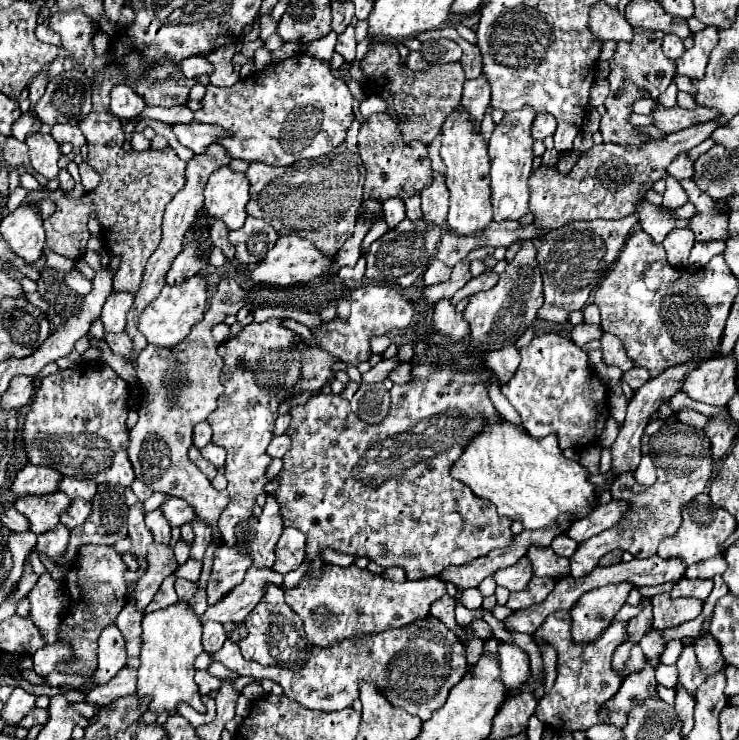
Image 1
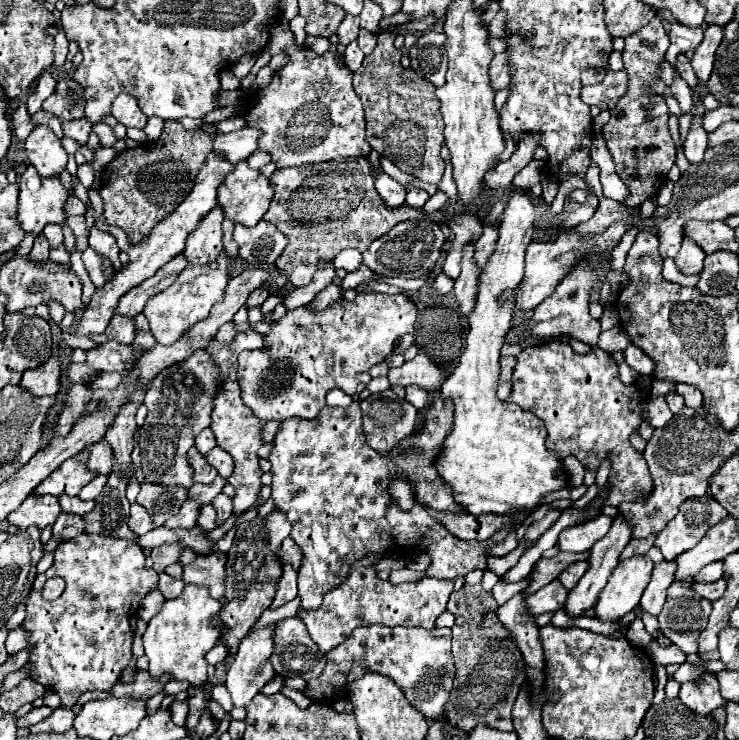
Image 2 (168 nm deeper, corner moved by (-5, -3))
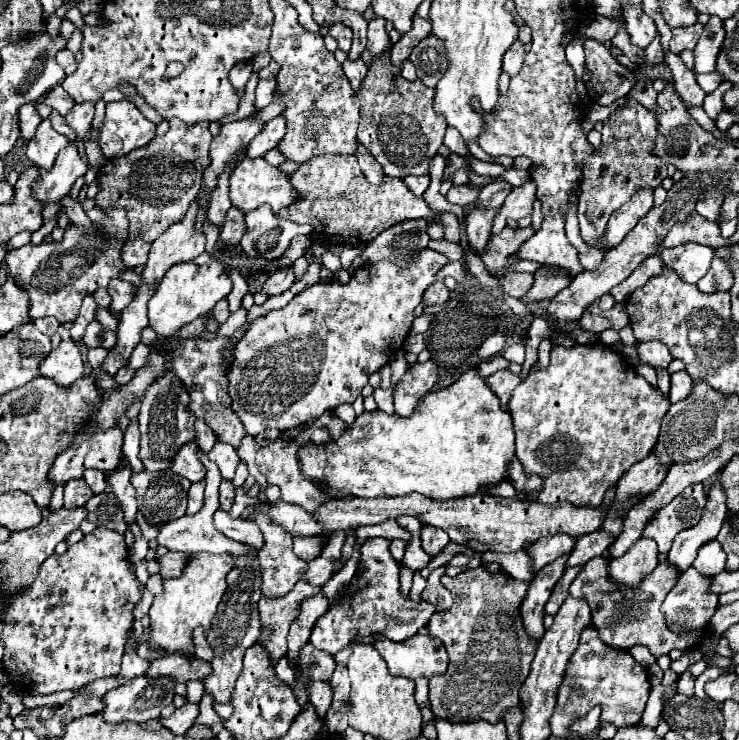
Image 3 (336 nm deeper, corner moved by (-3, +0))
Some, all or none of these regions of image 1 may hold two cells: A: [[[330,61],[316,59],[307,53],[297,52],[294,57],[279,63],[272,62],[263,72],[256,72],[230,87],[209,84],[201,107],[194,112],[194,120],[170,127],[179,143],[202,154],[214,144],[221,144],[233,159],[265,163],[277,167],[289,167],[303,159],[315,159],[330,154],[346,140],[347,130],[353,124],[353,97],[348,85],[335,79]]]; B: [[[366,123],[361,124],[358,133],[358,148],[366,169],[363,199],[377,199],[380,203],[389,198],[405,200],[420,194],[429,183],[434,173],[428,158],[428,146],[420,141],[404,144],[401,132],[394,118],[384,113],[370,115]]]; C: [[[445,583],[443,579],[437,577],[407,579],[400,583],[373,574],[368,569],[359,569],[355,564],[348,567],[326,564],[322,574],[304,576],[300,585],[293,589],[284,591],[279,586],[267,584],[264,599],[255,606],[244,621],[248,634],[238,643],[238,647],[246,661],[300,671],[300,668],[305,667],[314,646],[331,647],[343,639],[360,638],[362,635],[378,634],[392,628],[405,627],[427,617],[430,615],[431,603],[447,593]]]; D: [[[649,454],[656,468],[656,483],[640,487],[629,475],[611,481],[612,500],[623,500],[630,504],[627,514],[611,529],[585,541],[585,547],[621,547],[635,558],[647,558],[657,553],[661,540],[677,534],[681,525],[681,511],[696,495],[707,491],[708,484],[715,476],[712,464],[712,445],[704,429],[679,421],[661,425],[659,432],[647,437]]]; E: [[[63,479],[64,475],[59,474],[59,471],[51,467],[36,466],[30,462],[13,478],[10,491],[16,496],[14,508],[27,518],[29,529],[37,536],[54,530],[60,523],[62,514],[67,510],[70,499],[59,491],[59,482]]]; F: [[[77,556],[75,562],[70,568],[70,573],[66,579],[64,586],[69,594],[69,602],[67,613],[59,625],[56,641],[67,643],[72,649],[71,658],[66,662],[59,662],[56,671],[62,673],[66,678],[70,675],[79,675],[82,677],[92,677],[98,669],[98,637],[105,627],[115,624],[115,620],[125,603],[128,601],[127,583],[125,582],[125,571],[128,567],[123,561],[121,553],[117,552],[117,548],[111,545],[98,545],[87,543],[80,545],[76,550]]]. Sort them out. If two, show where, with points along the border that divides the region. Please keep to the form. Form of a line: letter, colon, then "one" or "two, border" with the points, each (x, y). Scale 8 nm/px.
A: two, border (194, 120), (220, 126), (227, 134), (219, 141), (220, 143)
B: one
C: two, border (284, 591), (284, 600), (299, 617), (306, 638), (313, 646)
D: one
E: two, border (58, 491), (55, 490), (46, 494), (28, 494), (16, 498)
F: one

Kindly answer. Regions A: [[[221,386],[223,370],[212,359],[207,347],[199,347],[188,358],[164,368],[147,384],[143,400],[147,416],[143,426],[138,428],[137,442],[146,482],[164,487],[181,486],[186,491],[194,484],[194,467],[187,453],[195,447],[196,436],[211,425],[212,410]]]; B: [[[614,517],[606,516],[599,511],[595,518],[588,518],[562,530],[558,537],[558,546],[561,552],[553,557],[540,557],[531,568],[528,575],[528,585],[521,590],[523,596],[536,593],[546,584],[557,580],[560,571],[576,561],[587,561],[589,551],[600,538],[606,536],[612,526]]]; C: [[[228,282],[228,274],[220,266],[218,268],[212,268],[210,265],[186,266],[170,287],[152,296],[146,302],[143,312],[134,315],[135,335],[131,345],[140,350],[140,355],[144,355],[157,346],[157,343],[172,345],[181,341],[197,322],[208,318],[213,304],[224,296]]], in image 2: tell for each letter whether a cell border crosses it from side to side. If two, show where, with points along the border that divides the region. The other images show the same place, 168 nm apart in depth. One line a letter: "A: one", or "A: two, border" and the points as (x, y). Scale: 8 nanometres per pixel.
A: one
B: two, border (561, 551), (575, 552), (588, 552)
C: two, border (143, 312), (149, 328), (156, 343)

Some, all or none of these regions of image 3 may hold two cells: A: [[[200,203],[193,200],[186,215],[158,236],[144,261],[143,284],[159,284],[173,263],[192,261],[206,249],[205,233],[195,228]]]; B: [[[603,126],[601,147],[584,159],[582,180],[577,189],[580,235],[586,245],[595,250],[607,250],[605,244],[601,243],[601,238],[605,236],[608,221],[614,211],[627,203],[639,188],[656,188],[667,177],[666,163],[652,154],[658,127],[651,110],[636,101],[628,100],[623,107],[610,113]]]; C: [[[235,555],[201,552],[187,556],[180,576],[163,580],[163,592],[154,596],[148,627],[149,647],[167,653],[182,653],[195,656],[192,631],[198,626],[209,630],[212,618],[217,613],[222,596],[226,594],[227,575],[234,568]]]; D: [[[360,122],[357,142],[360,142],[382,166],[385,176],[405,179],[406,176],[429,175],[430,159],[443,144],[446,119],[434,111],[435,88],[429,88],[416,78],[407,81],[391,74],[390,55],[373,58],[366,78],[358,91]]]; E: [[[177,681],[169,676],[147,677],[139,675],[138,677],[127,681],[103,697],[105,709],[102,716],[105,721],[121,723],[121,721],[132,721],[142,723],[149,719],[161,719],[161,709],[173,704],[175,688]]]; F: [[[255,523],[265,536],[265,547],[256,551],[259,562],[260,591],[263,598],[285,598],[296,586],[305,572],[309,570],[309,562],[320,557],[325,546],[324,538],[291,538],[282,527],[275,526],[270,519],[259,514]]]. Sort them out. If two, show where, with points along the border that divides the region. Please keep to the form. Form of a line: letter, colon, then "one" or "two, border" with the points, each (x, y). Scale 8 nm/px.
A: one
B: one
C: one
D: one
E: one
F: two, border (293, 538), (292, 550), (308, 562)

